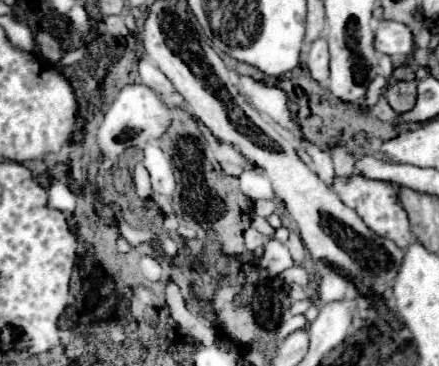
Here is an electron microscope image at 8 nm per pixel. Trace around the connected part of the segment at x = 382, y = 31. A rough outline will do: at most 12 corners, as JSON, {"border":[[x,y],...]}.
{"border":[[382,21],[376,49],[390,57],[414,55],[414,33]]}

